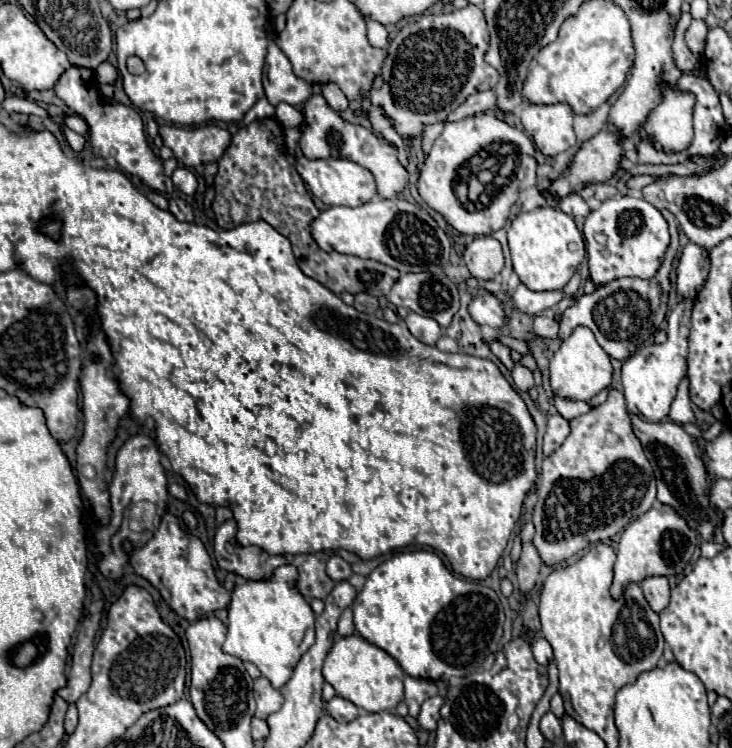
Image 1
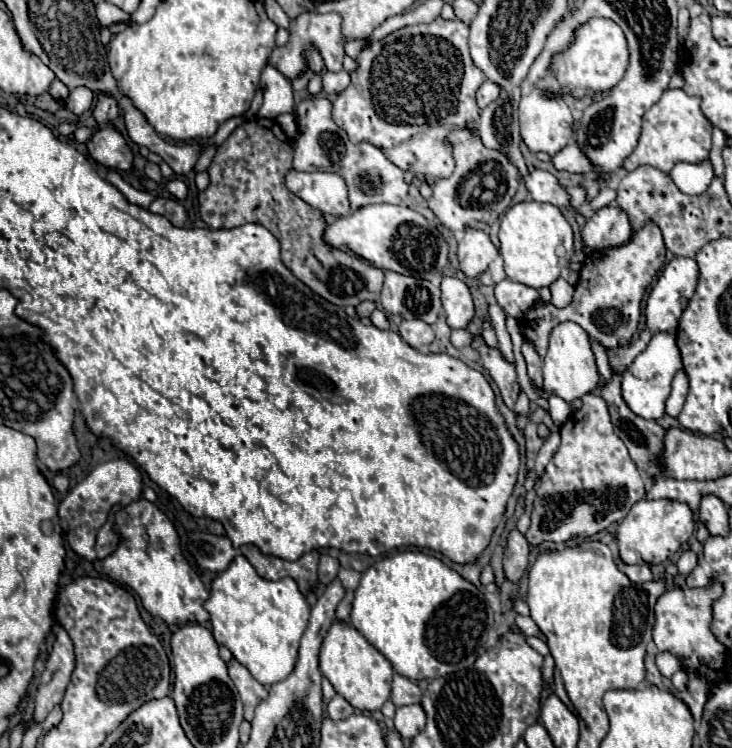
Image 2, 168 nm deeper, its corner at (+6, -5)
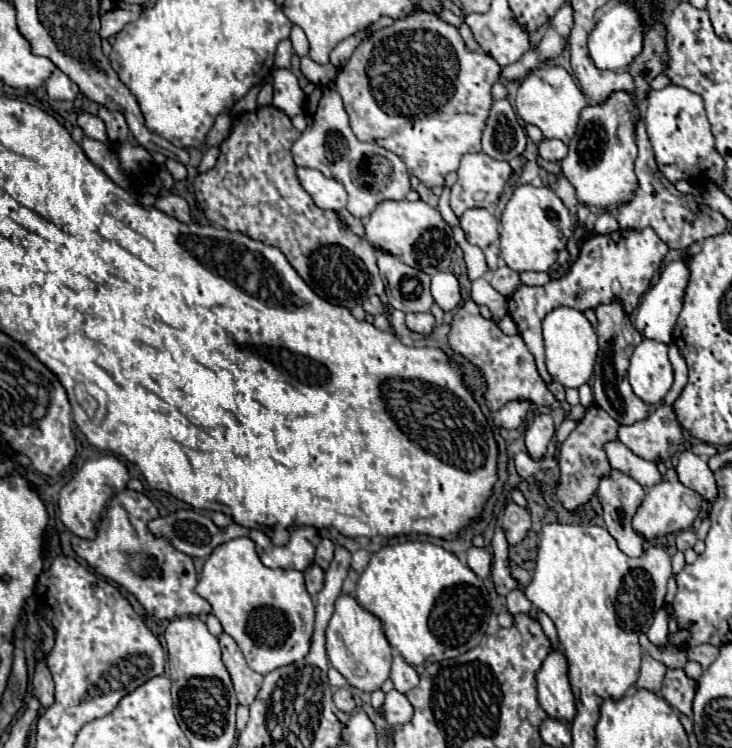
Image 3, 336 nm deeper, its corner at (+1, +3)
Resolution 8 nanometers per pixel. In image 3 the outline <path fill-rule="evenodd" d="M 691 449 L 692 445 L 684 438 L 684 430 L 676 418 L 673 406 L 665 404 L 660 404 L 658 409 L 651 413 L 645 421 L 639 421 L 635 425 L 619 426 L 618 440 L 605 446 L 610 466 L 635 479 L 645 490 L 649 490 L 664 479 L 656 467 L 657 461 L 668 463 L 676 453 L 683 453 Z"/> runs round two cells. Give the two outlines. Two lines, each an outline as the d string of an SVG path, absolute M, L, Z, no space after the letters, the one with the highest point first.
M660 404L658 409L651 413L645 421L639 421L635 425L619 426L618 440L638 457L652 462L668 463L676 453L683 453L692 449L690 441L684 438L684 430L676 418L673 406L665 404Z
M620 440L607 444L605 450L609 457L610 466L635 479L645 490L649 490L664 479L656 467L656 462L638 457Z

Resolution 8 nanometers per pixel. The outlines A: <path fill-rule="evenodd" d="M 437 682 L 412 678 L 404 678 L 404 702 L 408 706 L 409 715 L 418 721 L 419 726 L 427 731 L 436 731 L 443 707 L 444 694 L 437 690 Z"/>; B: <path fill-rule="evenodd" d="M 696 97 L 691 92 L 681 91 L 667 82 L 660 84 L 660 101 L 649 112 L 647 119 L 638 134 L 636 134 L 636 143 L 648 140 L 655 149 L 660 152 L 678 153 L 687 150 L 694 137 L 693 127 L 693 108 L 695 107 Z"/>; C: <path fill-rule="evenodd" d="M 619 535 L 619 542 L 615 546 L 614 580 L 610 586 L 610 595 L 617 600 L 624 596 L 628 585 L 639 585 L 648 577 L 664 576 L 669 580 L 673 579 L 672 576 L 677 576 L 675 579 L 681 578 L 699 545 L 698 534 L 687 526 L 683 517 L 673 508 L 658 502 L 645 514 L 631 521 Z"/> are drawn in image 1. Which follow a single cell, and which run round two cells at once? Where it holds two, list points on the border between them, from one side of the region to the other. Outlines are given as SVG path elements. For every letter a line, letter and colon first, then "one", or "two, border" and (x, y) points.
A: two, border (440, 693), (428, 697), (420, 705), (416, 719)
B: one
C: one

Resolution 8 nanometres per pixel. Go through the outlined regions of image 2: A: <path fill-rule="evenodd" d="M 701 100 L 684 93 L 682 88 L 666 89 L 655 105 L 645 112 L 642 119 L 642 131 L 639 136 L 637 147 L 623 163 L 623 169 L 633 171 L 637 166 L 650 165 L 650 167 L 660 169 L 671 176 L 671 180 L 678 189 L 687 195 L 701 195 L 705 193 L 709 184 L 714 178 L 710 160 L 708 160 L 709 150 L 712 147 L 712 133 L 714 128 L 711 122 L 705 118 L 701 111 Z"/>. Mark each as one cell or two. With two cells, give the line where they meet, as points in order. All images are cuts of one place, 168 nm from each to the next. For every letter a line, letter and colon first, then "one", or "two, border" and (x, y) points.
A: two, border (707, 160), (705, 159), (697, 163), (677, 162), (670, 169), (669, 173)

